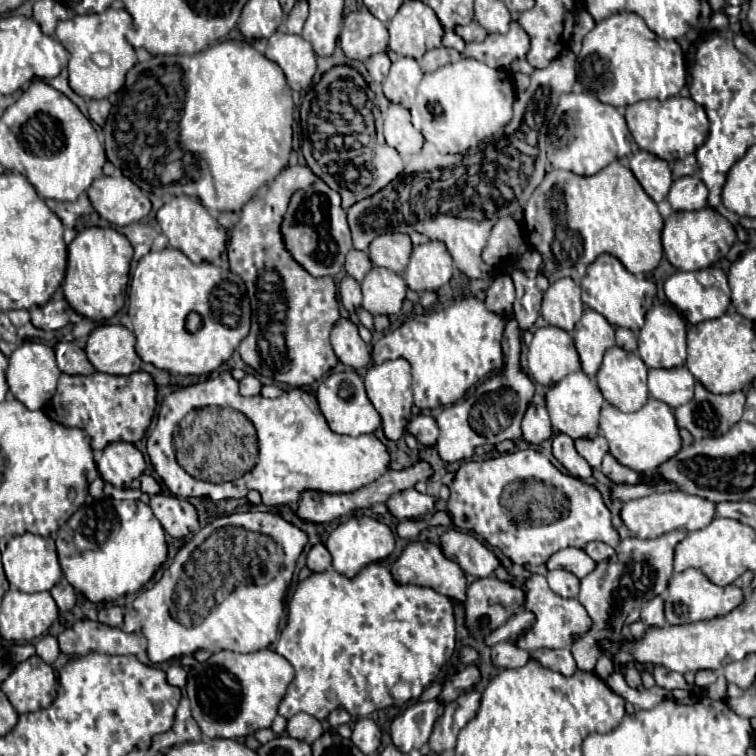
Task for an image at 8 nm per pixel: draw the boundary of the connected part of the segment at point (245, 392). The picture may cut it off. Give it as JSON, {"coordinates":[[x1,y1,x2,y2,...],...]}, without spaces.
{"coordinates":[[246,374,242,380,240,380,240,394,242,396,254,396,254,394,260,394,260,380,252,374]]}

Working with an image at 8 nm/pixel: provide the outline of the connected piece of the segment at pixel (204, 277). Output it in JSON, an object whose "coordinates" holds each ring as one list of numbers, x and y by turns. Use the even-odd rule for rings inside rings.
{"coordinates":[[176,248,150,252,138,262,130,284,128,316,134,326,138,356,144,362,150,362,156,368,168,370,172,374,210,374,232,356,236,346,250,332,250,302,242,278,208,262,194,264],[190,312,196,312,200,316,200,326,194,332,186,328,186,318]]}

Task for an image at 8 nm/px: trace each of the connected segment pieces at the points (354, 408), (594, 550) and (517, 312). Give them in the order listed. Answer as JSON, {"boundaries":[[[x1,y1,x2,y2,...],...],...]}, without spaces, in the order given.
{"boundaries":[[[344,370,344,372,334,372,330,374,324,382,320,382,318,390,318,404,322,414,326,416,330,428,336,434,348,434,348,436,360,436,360,434,372,434,376,428,380,428,380,414,372,406,372,402,366,396,364,382,354,370]],[[588,542,584,546,584,552,594,560,594,562,602,562,606,558,610,558,614,554,614,548,606,546,604,542]],[[518,268,514,270,512,278,516,284,514,316,520,324,520,330,528,330,539,317,543,294,549,287,549,281,541,273,534,278,528,278]]]}

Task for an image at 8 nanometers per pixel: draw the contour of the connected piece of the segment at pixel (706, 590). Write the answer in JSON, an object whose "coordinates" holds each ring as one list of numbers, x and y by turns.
{"coordinates":[[688,568,684,572,674,574,662,596,666,602,668,624,692,624,698,620,712,620,712,618,718,618,718,616,732,612,744,600,744,592,738,586,734,586,734,584,716,586,696,568]]}

